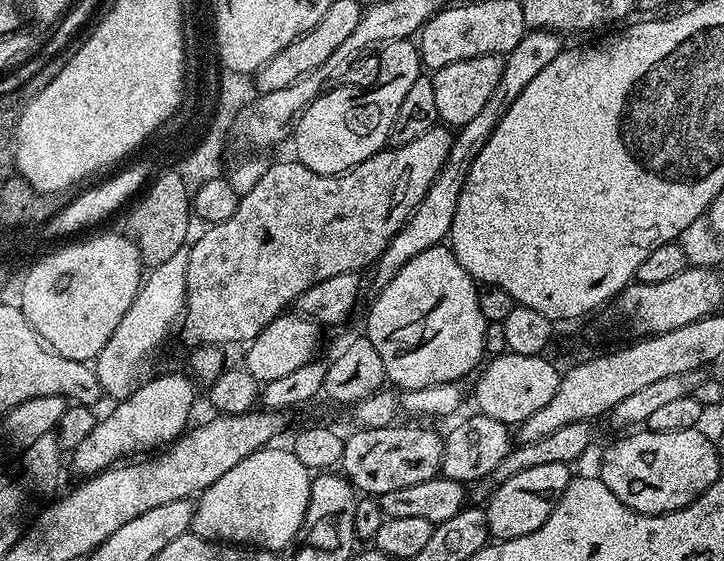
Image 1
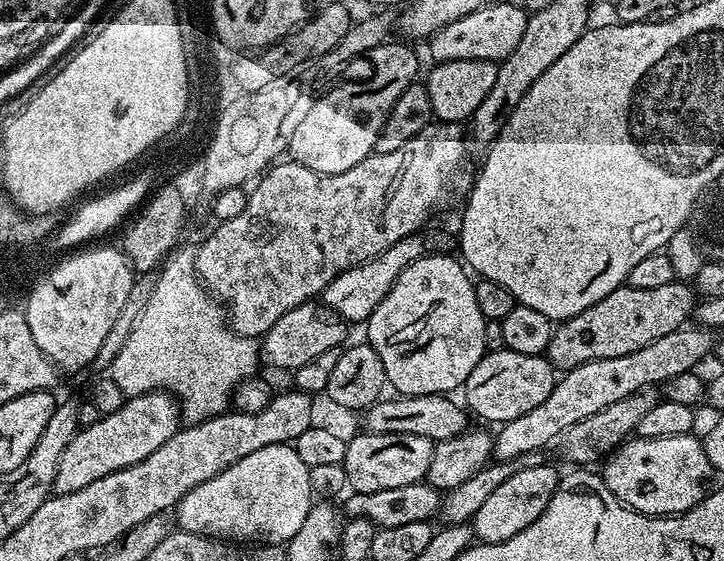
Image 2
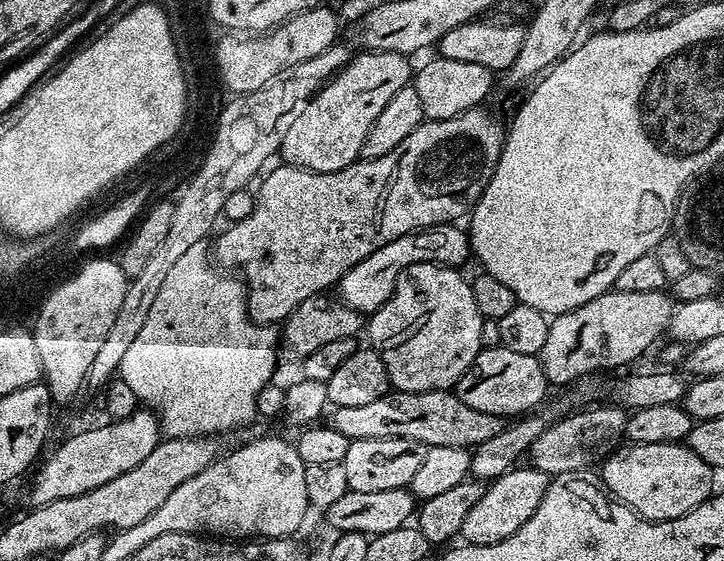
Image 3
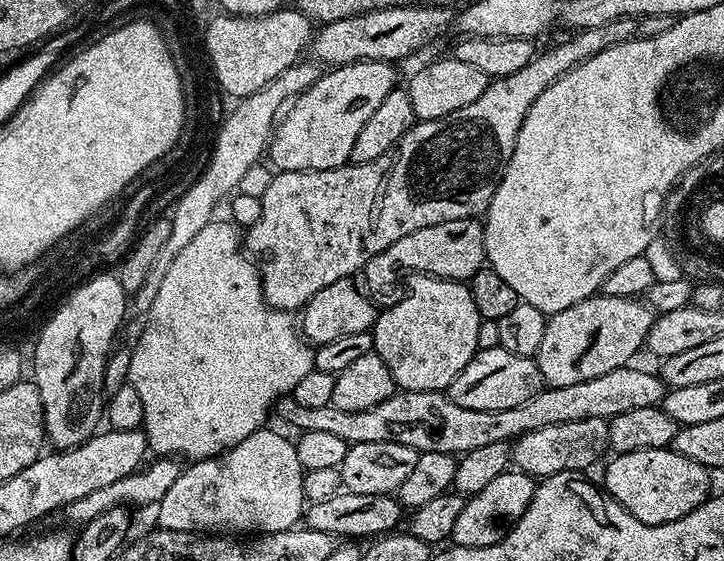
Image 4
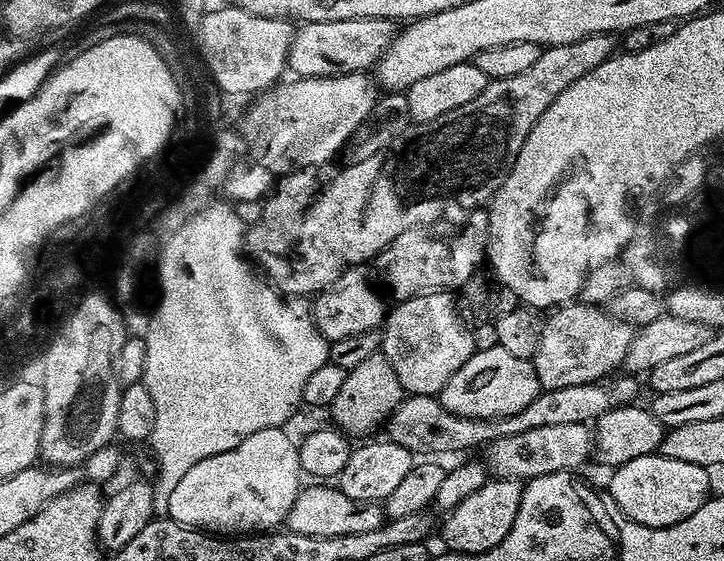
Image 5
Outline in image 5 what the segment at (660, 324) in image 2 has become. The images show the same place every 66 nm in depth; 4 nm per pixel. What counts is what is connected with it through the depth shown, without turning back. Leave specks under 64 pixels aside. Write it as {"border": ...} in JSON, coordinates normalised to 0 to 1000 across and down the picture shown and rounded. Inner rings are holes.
{"border":[[[786,538],[751,570],[749,602],[733,643],[747,693],[775,695],[833,679],[838,663],[858,654],[876,597],[874,579],[855,570],[838,547]]]}

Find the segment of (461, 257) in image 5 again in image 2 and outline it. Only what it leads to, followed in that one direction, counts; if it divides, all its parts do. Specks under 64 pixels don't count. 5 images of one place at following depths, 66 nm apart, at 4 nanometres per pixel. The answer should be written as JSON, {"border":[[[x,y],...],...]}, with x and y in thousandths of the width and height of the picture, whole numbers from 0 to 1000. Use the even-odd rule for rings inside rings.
{"border":[[[591,412],[570,414],[569,419],[544,431],[544,439],[539,439],[539,446],[522,453],[515,463],[507,463],[504,471],[496,471],[467,488],[467,496],[461,496],[461,503],[456,503],[456,510],[448,513],[445,522],[448,547],[459,556],[465,556],[482,579],[501,579],[517,560],[522,538],[528,538],[528,531],[533,531],[533,524],[539,524],[544,503],[550,503],[550,488],[555,488],[555,481],[561,481],[564,471],[572,469],[579,456],[619,453],[626,447],[626,415],[623,421],[619,414]]]}

